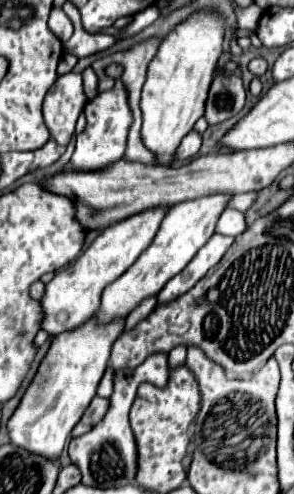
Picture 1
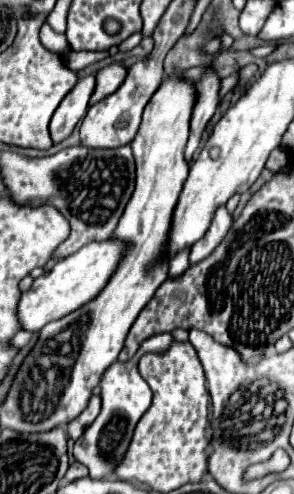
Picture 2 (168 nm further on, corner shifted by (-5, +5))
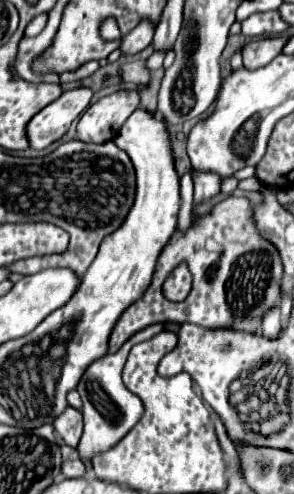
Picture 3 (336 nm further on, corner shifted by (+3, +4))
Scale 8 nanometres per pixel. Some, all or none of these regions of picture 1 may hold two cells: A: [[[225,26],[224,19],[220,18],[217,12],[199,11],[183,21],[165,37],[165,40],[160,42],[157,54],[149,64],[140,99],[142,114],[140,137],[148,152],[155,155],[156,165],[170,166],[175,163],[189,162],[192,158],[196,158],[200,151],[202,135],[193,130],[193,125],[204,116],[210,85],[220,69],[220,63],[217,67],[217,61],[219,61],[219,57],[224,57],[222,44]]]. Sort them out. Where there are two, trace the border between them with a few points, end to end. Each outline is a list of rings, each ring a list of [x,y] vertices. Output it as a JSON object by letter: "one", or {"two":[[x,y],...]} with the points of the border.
{"A":{"two":[[192,130],[178,144],[175,152],[176,162]]}}

